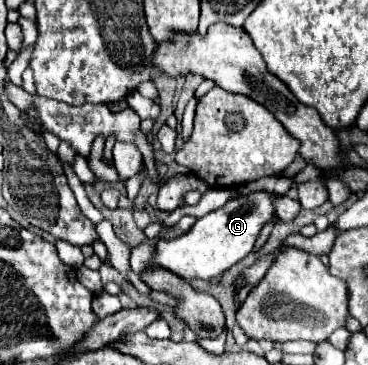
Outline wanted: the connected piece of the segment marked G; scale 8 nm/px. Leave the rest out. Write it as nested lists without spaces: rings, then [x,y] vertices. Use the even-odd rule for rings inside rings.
[[[255,191],[249,195],[239,195],[237,199],[227,201],[221,209],[207,213],[197,219],[197,223],[179,239],[159,241],[157,255],[153,257],[155,265],[161,265],[183,279],[211,279],[221,275],[225,269],[241,261],[247,253],[253,251],[253,245],[261,229],[275,217],[273,193]]]

